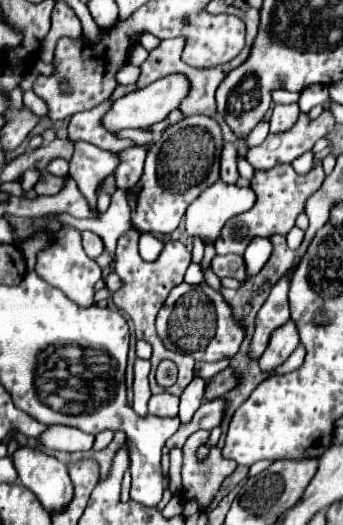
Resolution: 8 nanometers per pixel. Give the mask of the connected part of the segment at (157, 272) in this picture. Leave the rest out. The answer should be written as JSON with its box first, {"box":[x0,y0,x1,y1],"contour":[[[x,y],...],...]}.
{"box":[114,233,194,395],"contour":[[[124,233],[118,239],[118,249],[116,249],[116,261],[114,261],[114,271],[122,277],[124,287],[120,291],[114,293],[114,303],[118,309],[126,311],[130,315],[130,319],[134,321],[136,327],[136,339],[143,339],[152,345],[152,371],[150,371],[150,391],[152,393],[164,393],[168,389],[158,387],[158,383],[154,381],[154,371],[158,367],[158,363],[162,359],[170,359],[176,363],[178,367],[178,381],[176,381],[176,391],[168,391],[168,393],[176,393],[180,395],[184,391],[184,387],[192,381],[194,377],[194,359],[182,353],[172,353],[168,349],[164,349],[160,337],[156,335],[155,321],[156,313],[160,311],[160,307],[164,305],[168,293],[172,291],[172,287],[180,285],[184,279],[184,273],[190,265],[190,251],[180,243],[180,241],[166,241],[166,247],[162,251],[162,261],[152,261],[146,263],[142,261],[142,257],[138,255],[138,245],[136,245],[136,235],[128,237],[128,233]]]}

